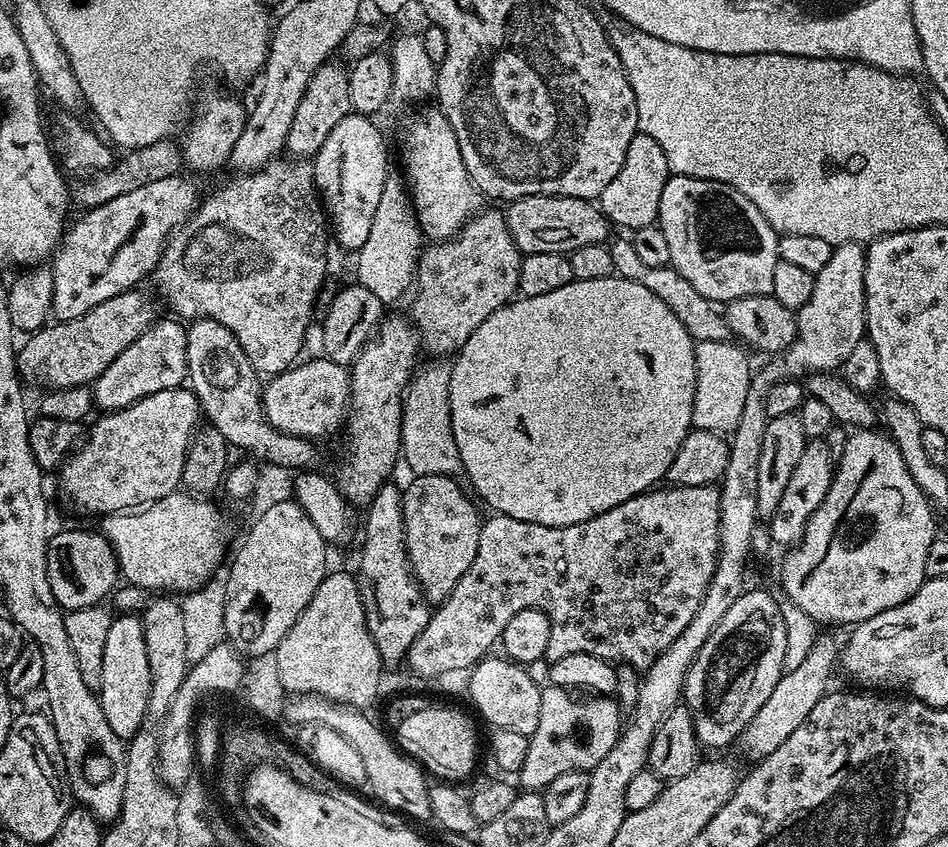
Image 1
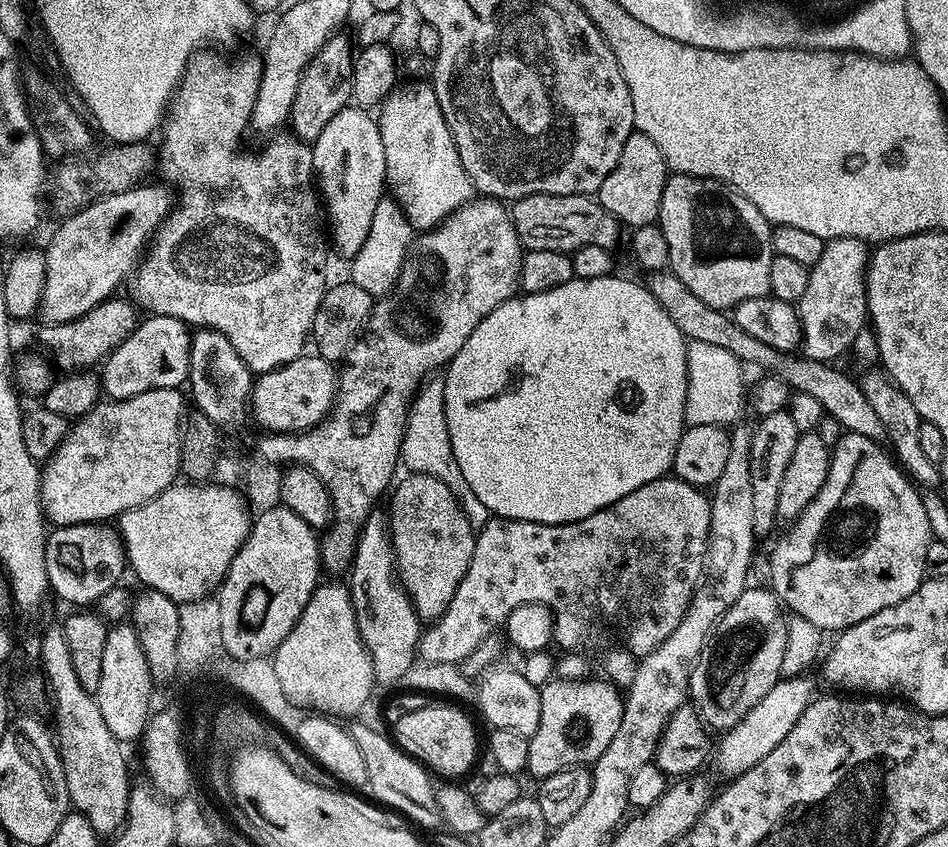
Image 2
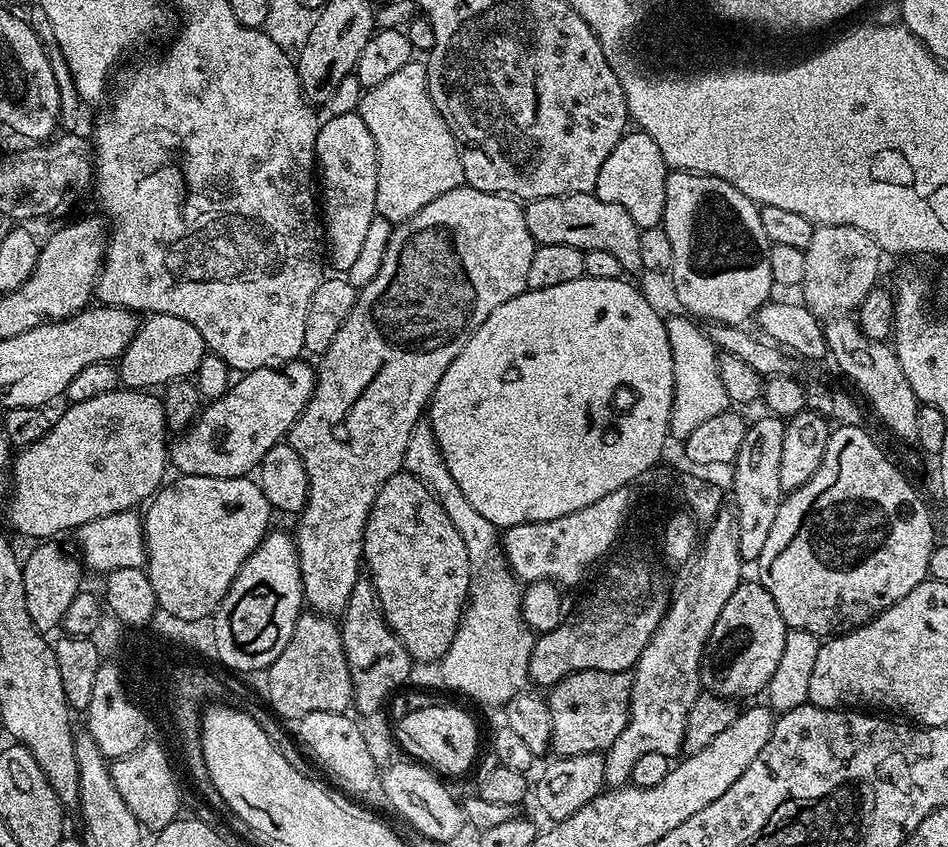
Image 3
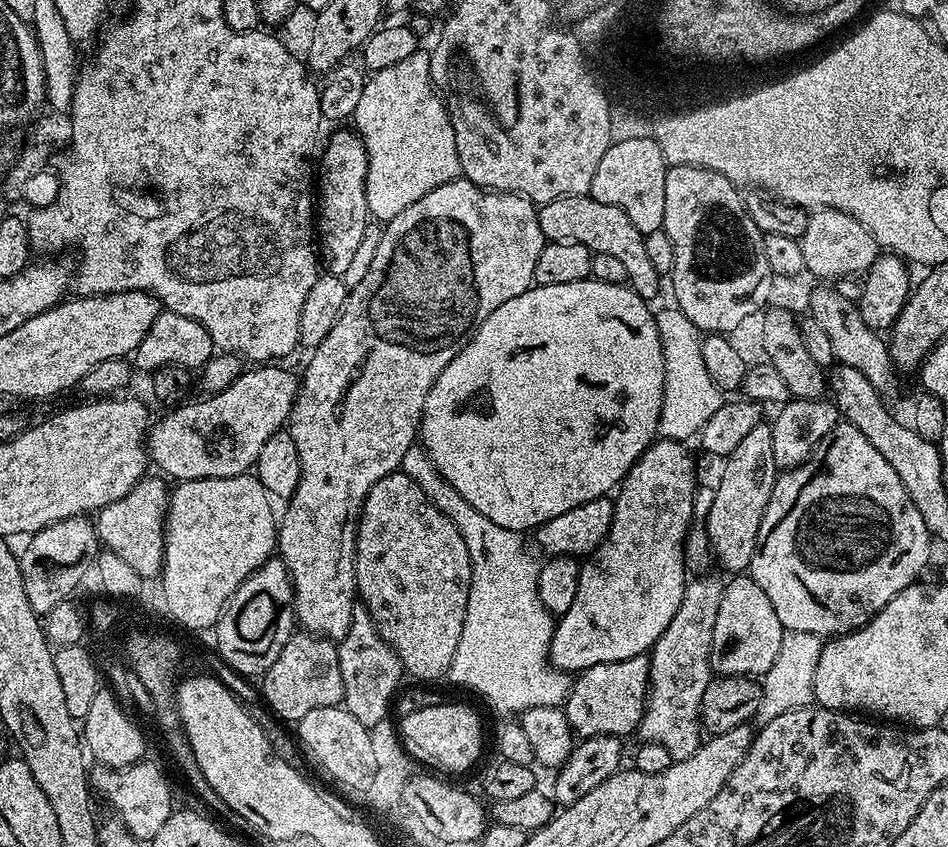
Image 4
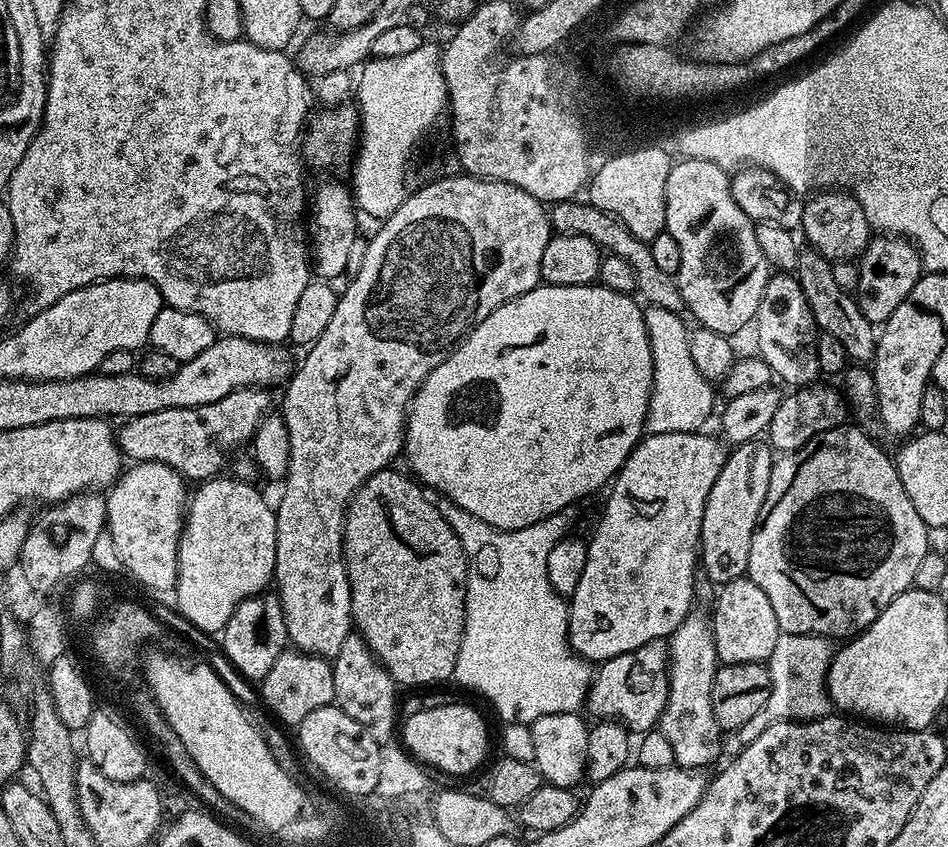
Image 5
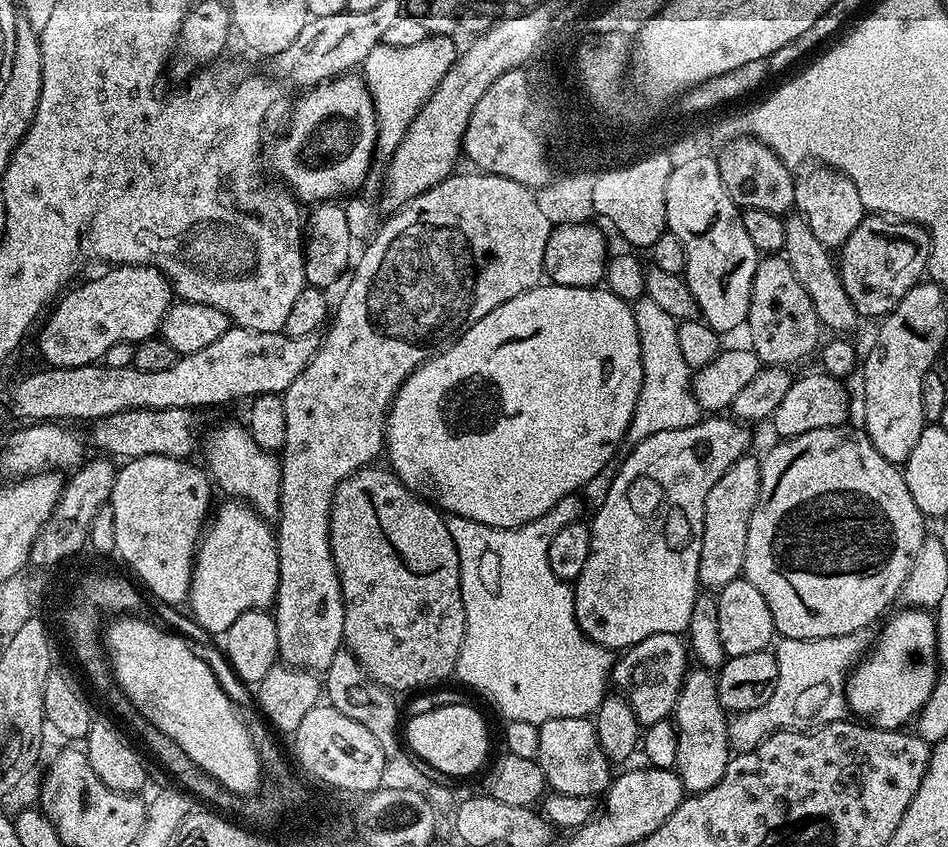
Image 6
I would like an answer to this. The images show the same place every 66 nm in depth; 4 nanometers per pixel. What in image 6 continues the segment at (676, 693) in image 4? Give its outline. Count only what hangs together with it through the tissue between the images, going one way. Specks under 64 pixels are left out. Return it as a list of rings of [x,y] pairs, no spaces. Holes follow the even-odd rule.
[[[693,667],[684,678],[674,713],[678,738],[675,771],[680,774],[685,793],[695,794],[710,790],[710,786],[714,786],[722,778],[722,774],[726,774],[726,766],[730,759],[729,719],[729,713],[720,705],[716,676],[709,669]]]

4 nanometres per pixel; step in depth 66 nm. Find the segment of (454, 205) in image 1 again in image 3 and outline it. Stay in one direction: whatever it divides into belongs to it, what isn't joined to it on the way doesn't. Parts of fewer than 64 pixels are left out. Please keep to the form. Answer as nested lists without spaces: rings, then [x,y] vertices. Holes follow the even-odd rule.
[[[413,62],[402,66],[402,70],[390,74],[386,82],[378,82],[378,86],[367,89],[363,95],[358,113],[373,135],[374,144],[377,146],[376,215],[386,218],[395,226],[418,214],[418,210],[422,210],[424,206],[430,206],[434,198],[464,184],[461,147],[456,143],[450,126],[444,121],[442,114],[438,114],[430,98],[428,69],[423,63]]]

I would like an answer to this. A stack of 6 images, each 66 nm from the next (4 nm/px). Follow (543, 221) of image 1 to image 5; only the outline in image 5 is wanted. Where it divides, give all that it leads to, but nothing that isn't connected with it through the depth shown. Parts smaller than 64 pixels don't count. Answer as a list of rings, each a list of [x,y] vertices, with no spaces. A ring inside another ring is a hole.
[[[562,200],[559,204],[551,205],[550,223],[553,229],[560,234],[585,236],[595,242],[605,253],[618,258],[626,258],[626,262],[630,262],[630,270],[634,270],[636,292],[639,299],[645,305],[653,304],[654,306],[662,306],[662,310],[680,312],[684,308],[684,300],[680,296],[676,278],[670,274],[665,274],[654,263],[654,254],[650,254],[648,244],[634,238],[634,234],[630,234],[630,230],[626,230],[626,226],[622,226],[622,222],[618,222],[610,214],[598,210],[593,204],[587,202],[576,203],[572,200]]]

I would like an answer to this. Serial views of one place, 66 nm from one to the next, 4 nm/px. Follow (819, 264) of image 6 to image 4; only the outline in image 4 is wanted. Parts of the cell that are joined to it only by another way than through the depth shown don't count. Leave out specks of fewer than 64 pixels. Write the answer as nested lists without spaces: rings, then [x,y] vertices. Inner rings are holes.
[[[816,286],[808,296],[808,308],[811,319],[826,330],[830,337],[830,346],[834,346],[836,360],[846,366],[854,366],[880,392],[884,398],[890,397],[896,388],[897,369],[892,363],[892,353],[885,337],[876,332],[866,322],[862,322],[862,314],[855,303],[852,304],[839,292],[836,286]]]

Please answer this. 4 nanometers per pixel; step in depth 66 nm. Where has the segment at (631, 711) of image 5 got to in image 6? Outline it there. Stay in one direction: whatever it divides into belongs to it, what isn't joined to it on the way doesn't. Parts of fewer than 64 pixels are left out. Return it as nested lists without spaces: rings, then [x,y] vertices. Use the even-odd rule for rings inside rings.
[[[652,634],[650,637],[644,638],[642,642],[636,643],[632,648],[625,649],[613,663],[611,683],[615,687],[617,684],[621,688],[617,689],[626,694],[627,702],[634,710],[641,726],[647,726],[659,720],[667,720],[676,711],[676,703],[684,685],[684,678],[690,671],[690,654],[687,645],[682,640],[681,643],[680,639],[678,634]]]

